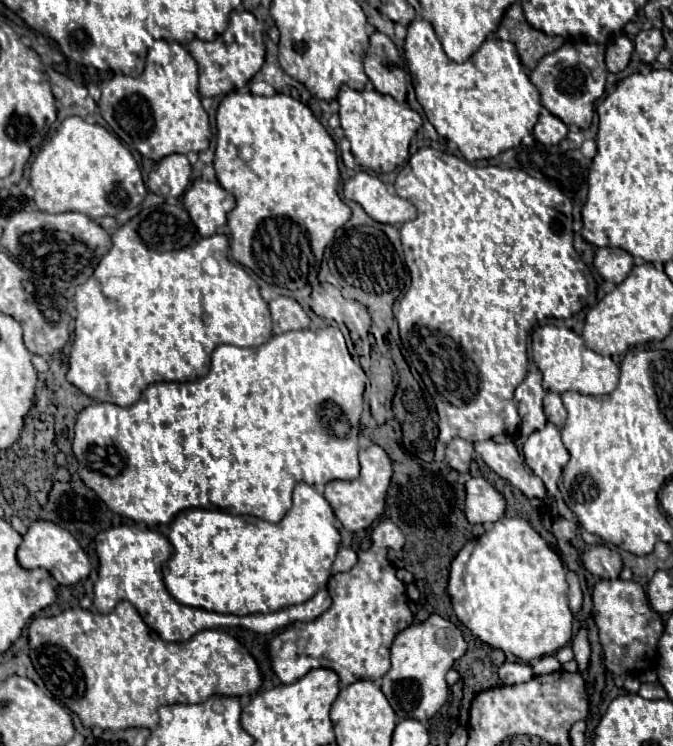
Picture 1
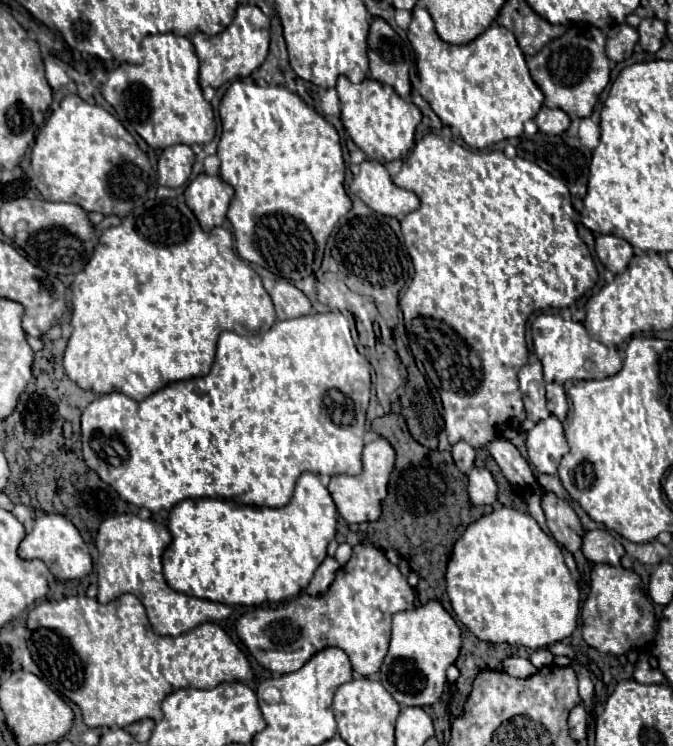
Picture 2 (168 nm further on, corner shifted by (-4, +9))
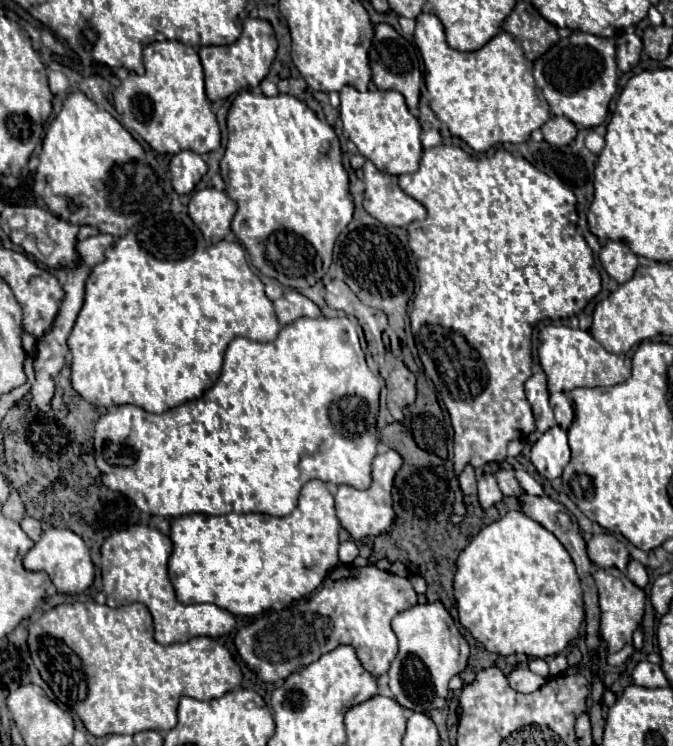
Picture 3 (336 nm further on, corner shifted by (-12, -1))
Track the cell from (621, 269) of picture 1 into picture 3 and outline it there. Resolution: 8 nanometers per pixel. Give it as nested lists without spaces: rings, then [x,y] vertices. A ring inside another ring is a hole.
[[[606,242],[600,250],[604,270],[618,282],[628,282],[638,266],[638,256],[624,242]]]

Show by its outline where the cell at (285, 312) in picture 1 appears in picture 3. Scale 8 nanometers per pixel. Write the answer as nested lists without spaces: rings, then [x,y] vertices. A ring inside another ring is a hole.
[[[286,290],[282,298],[274,300],[274,310],[282,326],[290,324],[292,320],[298,320],[300,316],[308,316],[308,318],[320,316],[320,308],[298,290]]]

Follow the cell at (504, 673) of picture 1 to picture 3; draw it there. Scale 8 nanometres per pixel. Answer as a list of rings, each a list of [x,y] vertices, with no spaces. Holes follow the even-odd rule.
[[[516,668],[512,670],[512,674],[508,676],[510,680],[510,686],[516,690],[516,692],[522,692],[522,694],[530,694],[530,692],[536,692],[540,686],[544,686],[548,680],[530,672],[530,668]]]

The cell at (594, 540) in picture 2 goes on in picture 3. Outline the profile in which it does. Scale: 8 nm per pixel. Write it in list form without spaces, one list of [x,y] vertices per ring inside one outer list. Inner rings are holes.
[[[610,532],[592,536],[592,540],[588,542],[588,558],[600,568],[612,568],[614,566],[622,572],[626,572],[626,566],[630,560],[626,546]]]

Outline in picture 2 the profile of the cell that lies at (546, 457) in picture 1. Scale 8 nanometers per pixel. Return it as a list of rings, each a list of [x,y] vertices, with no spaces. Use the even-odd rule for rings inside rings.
[[[556,416],[540,420],[526,436],[528,462],[540,474],[556,474],[562,456],[568,452],[568,442],[564,438],[562,424]]]

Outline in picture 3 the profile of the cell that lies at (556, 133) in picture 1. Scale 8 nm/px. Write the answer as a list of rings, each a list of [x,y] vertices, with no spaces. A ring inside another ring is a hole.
[[[552,116],[542,126],[542,134],[544,134],[544,140],[552,146],[566,146],[576,138],[576,126],[564,116]]]

